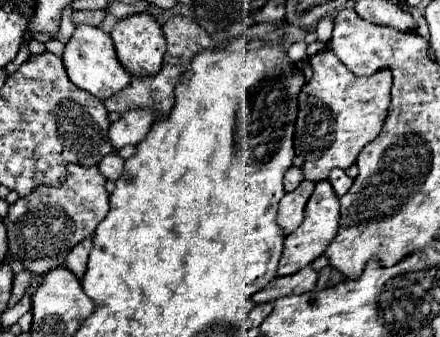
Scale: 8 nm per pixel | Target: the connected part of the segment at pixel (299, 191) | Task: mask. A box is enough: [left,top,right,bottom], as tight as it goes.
[278,180,316,234]

